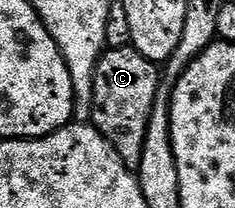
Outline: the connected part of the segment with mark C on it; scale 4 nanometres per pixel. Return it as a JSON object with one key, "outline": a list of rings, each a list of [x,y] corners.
{"outline":[[[131,45],[107,49],[98,60],[89,121],[102,133],[104,140],[116,148],[120,160],[131,168],[137,168],[140,156],[144,156],[144,136],[148,136],[148,120],[156,104],[159,85],[159,67]]]}

